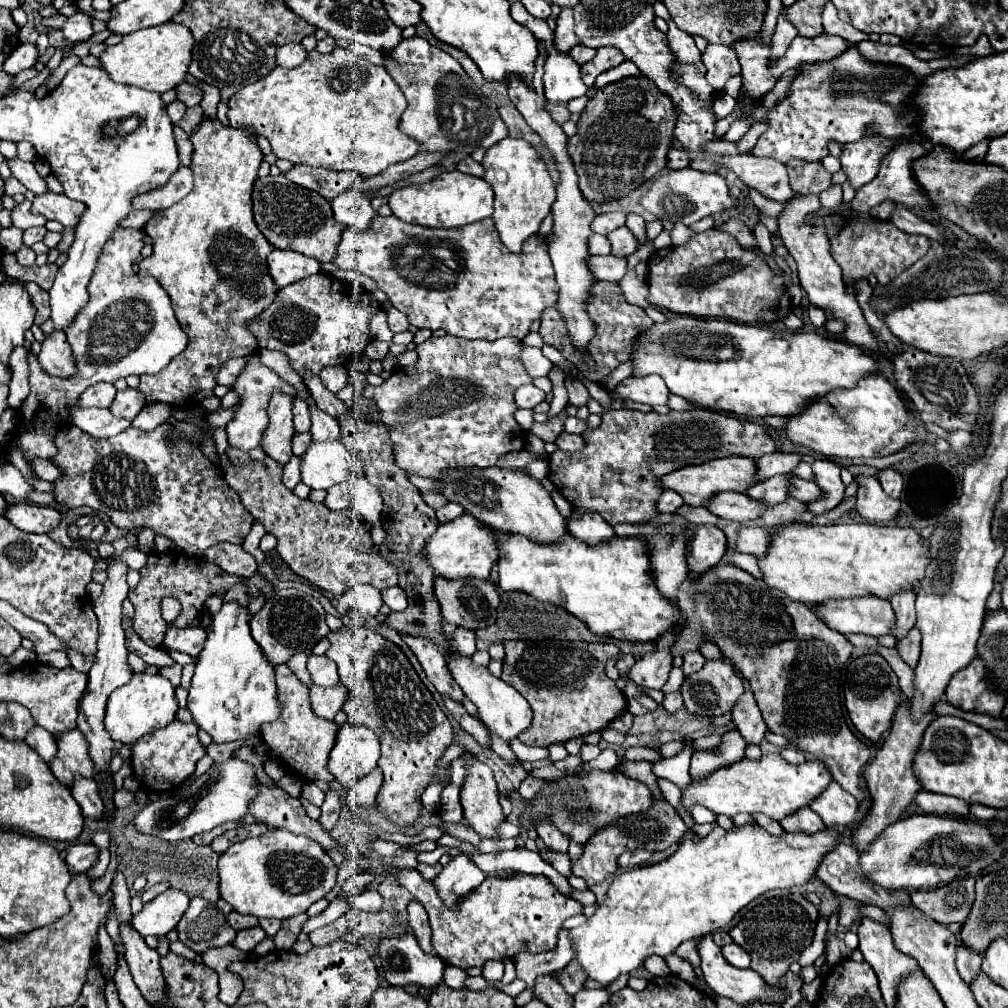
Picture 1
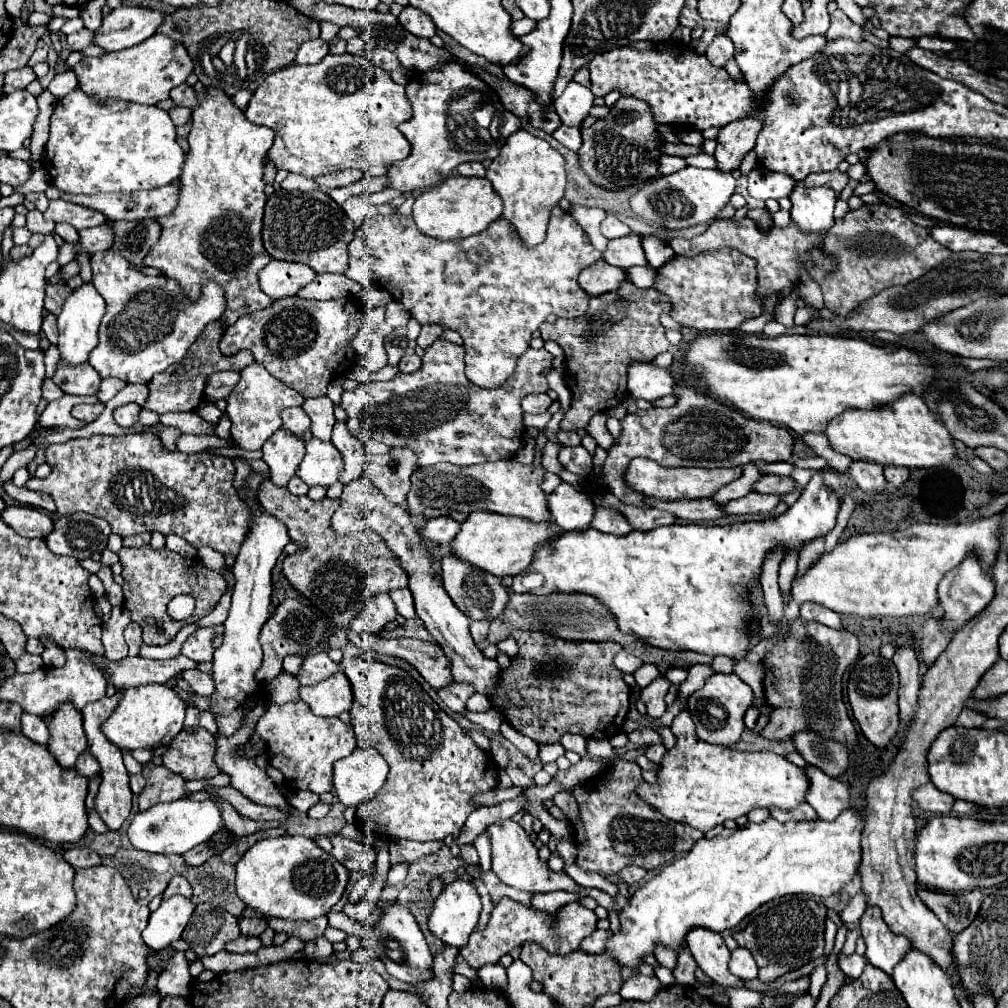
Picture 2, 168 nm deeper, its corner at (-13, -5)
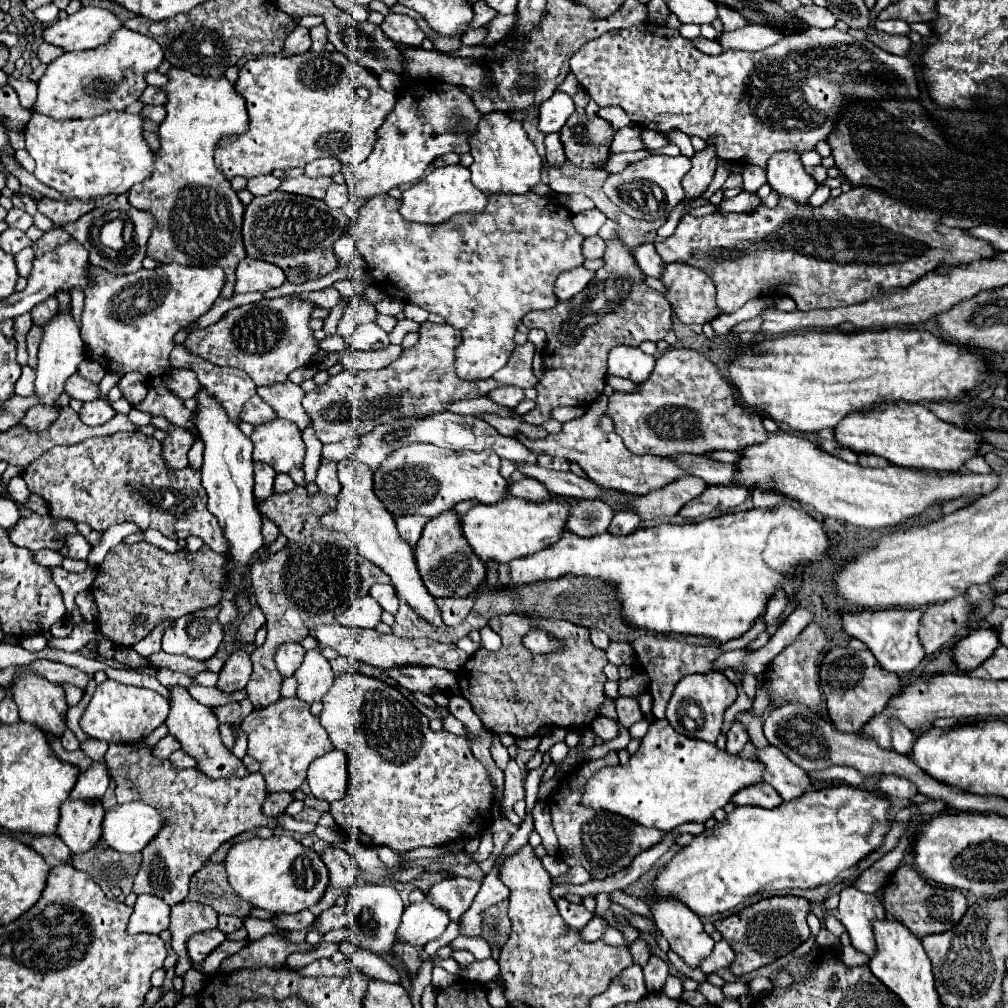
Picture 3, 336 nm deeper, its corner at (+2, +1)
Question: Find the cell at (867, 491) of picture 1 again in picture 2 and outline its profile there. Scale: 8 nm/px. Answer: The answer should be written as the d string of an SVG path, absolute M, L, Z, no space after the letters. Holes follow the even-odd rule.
M852 462L850 466L850 474L848 474L860 488L864 494L874 496L874 494L886 494L884 490L888 490L888 482L884 478L884 468L878 464L870 464L870 462Z

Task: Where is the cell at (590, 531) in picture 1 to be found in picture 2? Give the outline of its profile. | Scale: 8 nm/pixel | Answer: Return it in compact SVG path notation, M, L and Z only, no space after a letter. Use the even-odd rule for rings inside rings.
M562 482L548 498L554 522L566 532L582 532L592 528L596 504L590 496L578 492L572 484Z

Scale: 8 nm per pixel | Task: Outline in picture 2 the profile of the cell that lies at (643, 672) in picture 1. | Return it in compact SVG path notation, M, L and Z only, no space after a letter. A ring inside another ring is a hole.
M660 674L656 680L652 680L646 688L642 688L642 694L640 698L646 702L646 714L650 718L660 718L664 712L666 712L666 702L664 702L664 696L668 694L670 690L670 680L664 678L664 674Z

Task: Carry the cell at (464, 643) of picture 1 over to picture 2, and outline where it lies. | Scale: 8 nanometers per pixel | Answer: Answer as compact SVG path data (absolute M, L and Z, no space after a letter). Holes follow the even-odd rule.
M472 622L470 624L470 634L472 634L472 640L476 642L476 644L480 644L480 642L484 642L486 640L486 636L488 636L488 622Z

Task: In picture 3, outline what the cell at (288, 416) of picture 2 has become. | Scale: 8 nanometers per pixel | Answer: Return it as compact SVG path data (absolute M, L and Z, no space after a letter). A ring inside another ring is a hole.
M255 394L249 400L249 404L245 404L245 408L241 410L239 418L241 418L241 422L249 422L249 424L263 424L265 420L271 420L275 416L273 416L273 410L269 410L267 404Z

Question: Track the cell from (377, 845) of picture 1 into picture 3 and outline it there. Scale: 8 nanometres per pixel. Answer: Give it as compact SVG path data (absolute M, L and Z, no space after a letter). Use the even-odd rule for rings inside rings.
M329 846L321 858L329 870L329 886L347 888L347 886L355 884L359 868L345 850Z

